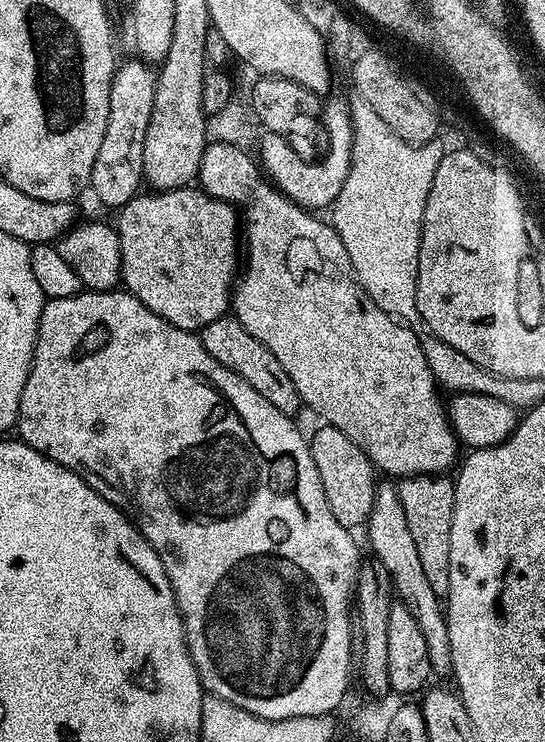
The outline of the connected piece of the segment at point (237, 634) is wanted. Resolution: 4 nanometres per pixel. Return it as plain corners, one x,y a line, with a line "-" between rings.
82,290
77,296
48,300
45,303
36,335
36,349
32,355
32,369
28,375
26,386
22,390
20,415
14,425
15,431
20,431
17,432
19,439
23,440
24,443
29,444
34,450
38,450
46,458
50,458
54,462
66,466
74,474
78,474
98,495
106,498
115,508
131,517
140,533
150,542
150,546
154,546
154,550
168,575
168,581
172,584
176,595
176,608
180,611
180,621
184,624
184,638
188,641
188,653
192,655
192,661
198,670
200,683
203,684
205,693
222,698
233,704
235,708
246,710
263,720
285,720
299,716
327,716
335,713
335,708
343,702
344,695
348,692
348,671
352,668
352,660
354,664
354,616
350,611
350,605
354,600
356,573
360,571
362,563
360,548
356,545
355,538
352,537
355,535
349,529
341,526
334,518
334,514
330,514
330,506
326,502
326,494
322,490
322,478
318,478
318,466
314,466
309,441
296,429
296,423
297,421
293,417
274,410
274,406
270,406
270,402
266,402
266,398
262,398
262,394
258,394
258,390
254,390
254,386
250,386
250,382
238,378
238,374
234,374
234,370
226,370
226,366
222,366
222,362
214,362
214,358
210,358
210,354
206,354
206,346
202,346
197,333
187,332
170,322
166,322
158,314
154,314
149,308
142,306
142,302
138,302
138,298
134,298
126,290
110,292

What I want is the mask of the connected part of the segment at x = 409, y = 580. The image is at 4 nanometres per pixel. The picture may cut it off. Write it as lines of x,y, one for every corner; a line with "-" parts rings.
384,478
377,483
374,507
368,516
366,531
368,544
372,547
371,555
380,560
392,575
392,586
399,603
405,604
414,614
414,622
418,622
418,630
422,630
422,638
426,638
426,654
430,654
430,666
437,673
447,673
452,666
448,616
440,609
441,596
432,589
422,570
414,537
410,535
410,525
406,522
406,510
402,510
402,498
398,498
396,484
391,479

